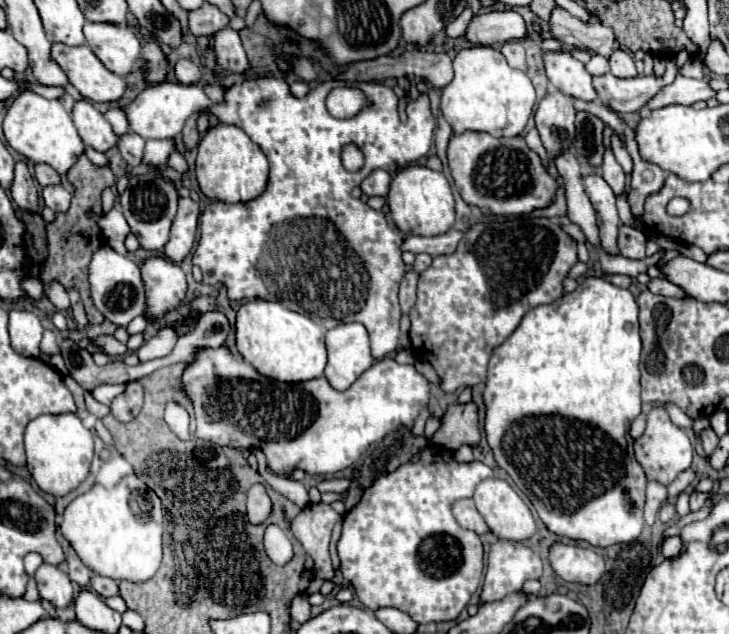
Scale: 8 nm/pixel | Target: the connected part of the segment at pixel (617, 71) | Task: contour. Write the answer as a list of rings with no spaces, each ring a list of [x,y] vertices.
[[[615,50],[611,54],[609,62],[611,62],[611,74],[617,76],[617,78],[635,78],[635,76],[639,76],[633,58],[625,50]]]

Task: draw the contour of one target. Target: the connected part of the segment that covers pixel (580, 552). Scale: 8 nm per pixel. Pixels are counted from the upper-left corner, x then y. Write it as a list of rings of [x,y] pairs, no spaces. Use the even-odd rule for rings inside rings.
[[[553,544],[549,560],[553,570],[567,582],[595,584],[605,574],[605,560],[591,548],[577,544]]]

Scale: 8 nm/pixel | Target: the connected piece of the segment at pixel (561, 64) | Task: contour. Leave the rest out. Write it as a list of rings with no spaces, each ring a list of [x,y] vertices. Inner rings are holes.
[[[547,52],[545,70],[549,82],[563,94],[585,102],[597,100],[597,92],[593,92],[591,84],[591,74],[587,74],[585,64],[571,58],[567,52]]]

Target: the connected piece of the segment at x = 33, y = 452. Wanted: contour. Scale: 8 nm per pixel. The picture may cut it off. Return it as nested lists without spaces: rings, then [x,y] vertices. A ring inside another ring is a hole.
[[[43,414],[29,422],[25,430],[27,470],[35,484],[53,496],[65,496],[75,490],[89,474],[93,460],[93,434],[81,424],[75,414]]]

